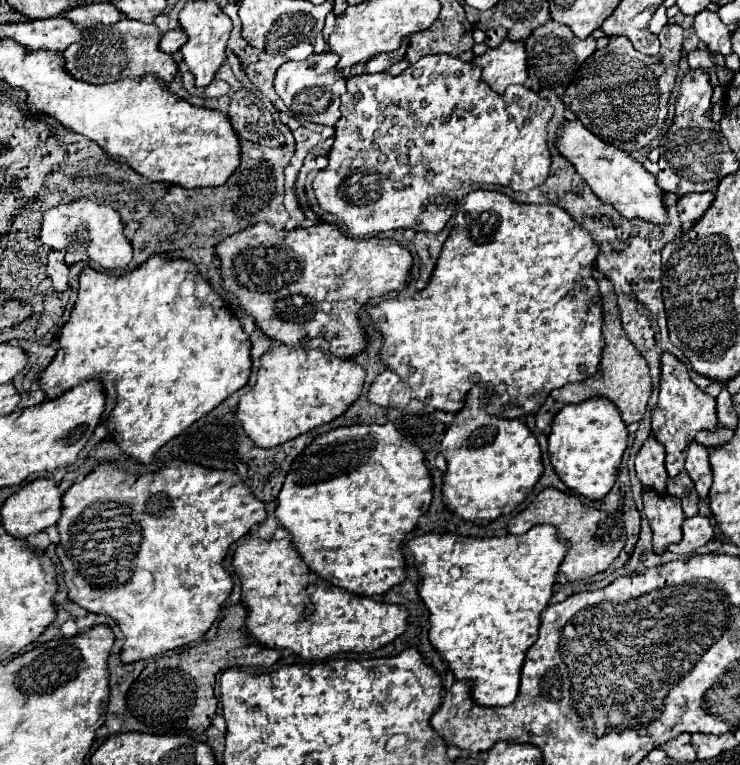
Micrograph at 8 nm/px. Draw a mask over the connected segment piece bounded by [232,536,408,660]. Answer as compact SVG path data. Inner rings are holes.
M290 536L284 540L246 540L242 542L234 556L232 556L232 568L240 578L242 584L242 604L248 610L246 616L246 630L248 636L266 648L278 648L278 650L292 650L300 658L306 660L324 660L338 652L374 652L382 648L384 644L392 642L396 636L400 636L406 630L408 610L398 604L386 604L376 602L366 596L348 594L348 590L340 590L338 586L328 586L328 582L318 582L302 562L300 554L292 548ZM306 606L314 606L314 614L308 618L302 618L302 612Z

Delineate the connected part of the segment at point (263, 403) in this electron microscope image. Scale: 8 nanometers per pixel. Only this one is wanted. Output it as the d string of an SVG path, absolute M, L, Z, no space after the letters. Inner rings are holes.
M278 346L262 354L260 358L260 368L258 368L258 378L256 384L252 386L250 392L240 396L240 402L236 406L236 418L240 418L240 424L244 426L244 432L252 442L260 448L272 448L278 444L284 444L320 424L326 424L334 420L336 416L344 414L346 408L360 396L362 384L364 384L364 368L352 362L350 358L334 358L328 352L322 352L318 348L308 350L308 348L292 348L292 346Z

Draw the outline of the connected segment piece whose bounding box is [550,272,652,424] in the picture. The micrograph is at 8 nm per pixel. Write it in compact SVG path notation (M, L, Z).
M594 272L594 278L596 278L598 288L600 288L602 310L604 310L604 326L602 326L602 330L604 330L604 350L602 350L600 366L598 366L598 370L596 370L596 374L592 378L586 378L586 380L576 382L576 384L562 386L560 390L552 390L550 396L556 402L562 402L562 404L588 400L592 396L604 396L604 398L612 400L618 406L622 420L626 424L632 424L632 422L638 422L642 418L642 414L646 410L646 404L648 404L648 396L652 392L648 364L638 354L638 350L632 346L632 342L624 336L624 330L620 326L620 314L618 314L618 308L616 308L616 296L612 292L610 280L600 276L598 272Z

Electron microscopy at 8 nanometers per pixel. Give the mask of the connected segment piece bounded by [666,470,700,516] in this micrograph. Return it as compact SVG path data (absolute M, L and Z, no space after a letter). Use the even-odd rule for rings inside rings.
M682 470L676 478L668 478L666 482L666 492L672 496L678 496L682 500L682 508L686 516L694 516L698 514L698 494L694 488L694 482L690 480L690 476Z

